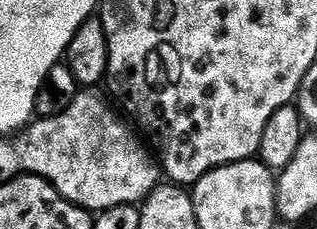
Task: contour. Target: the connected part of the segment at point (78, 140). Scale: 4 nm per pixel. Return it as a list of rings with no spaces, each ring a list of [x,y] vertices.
[[[91,88],[80,89],[66,103],[68,106],[64,110],[62,107],[58,112],[30,123],[35,129],[35,174],[38,178],[46,178],[59,191],[61,197],[67,198],[77,206],[82,206],[88,212],[118,206],[135,206],[142,198],[143,201],[150,199],[155,187],[160,185],[160,167],[156,163],[156,167],[151,163],[146,148],[135,139],[136,131],[130,125],[127,127],[107,107],[108,99],[106,97],[103,99],[101,95],[95,93],[99,92]]]

